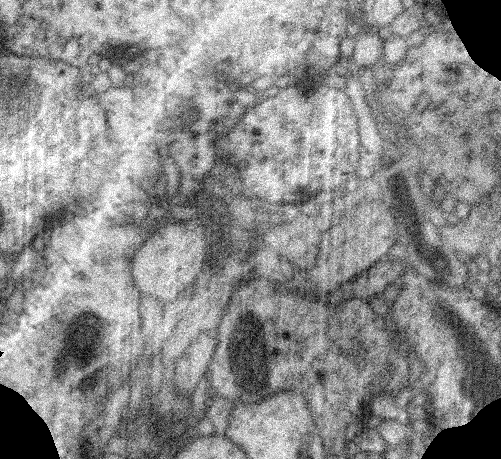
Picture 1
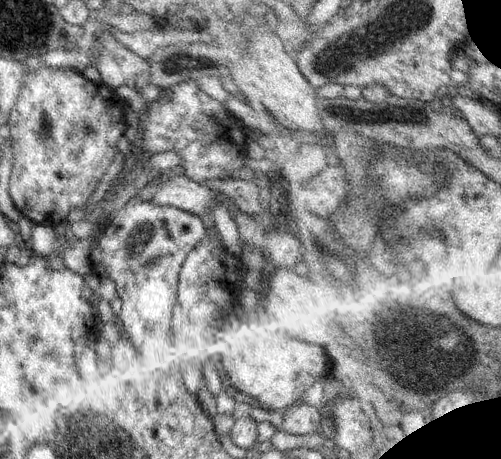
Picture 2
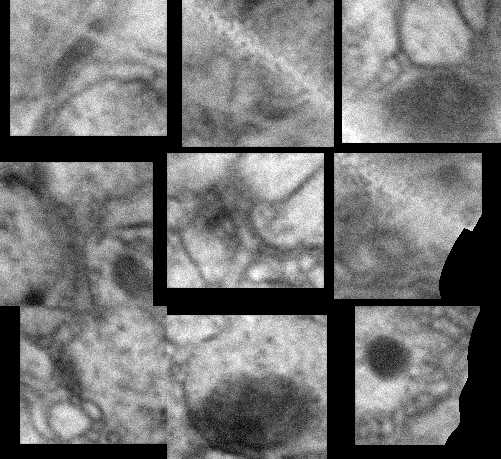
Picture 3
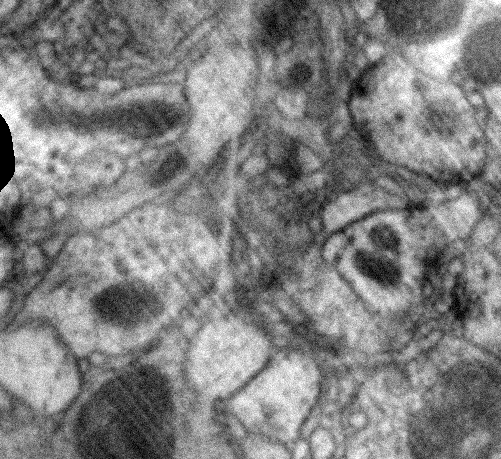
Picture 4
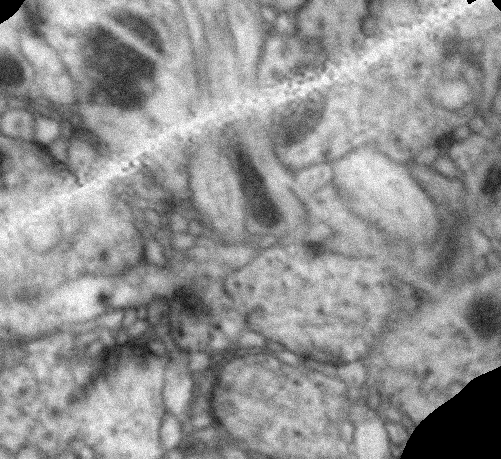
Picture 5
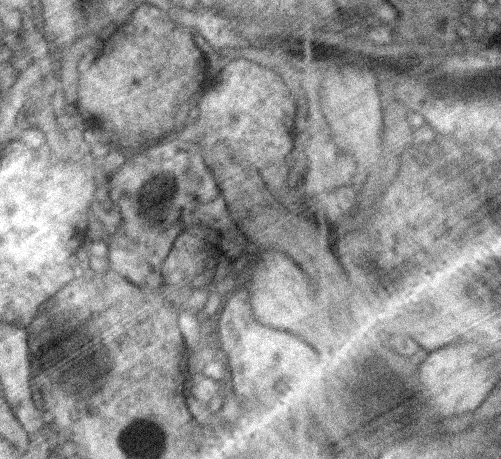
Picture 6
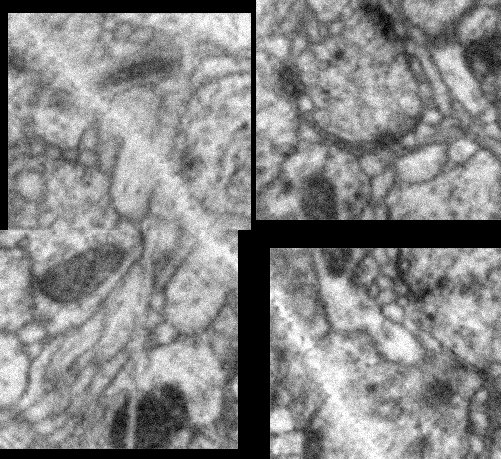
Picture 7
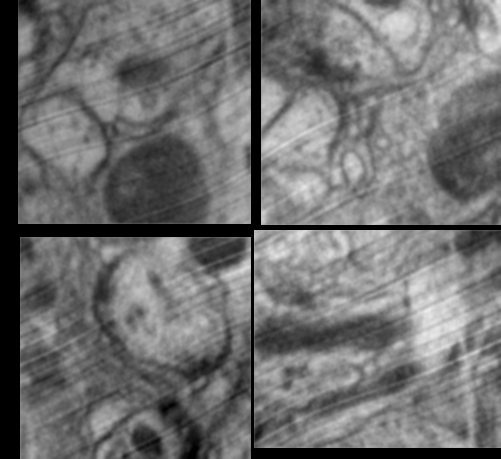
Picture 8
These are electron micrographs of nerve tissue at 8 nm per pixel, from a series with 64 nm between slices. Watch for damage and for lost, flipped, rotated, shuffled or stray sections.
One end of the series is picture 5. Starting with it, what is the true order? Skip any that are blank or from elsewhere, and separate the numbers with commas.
5, 7, 1, 6, 3, 2, 8, 4

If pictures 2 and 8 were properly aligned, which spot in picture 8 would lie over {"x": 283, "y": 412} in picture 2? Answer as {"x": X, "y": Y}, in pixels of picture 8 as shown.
{"x": 318, "y": 173}

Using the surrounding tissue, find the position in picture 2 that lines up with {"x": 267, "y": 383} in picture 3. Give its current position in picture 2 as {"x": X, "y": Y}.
{"x": 133, "y": 453}

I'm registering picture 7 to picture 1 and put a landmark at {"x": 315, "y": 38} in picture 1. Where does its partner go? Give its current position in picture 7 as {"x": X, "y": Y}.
{"x": 330, "y": 58}

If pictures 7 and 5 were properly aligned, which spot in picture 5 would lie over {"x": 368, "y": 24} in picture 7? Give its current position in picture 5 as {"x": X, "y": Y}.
{"x": 332, "y": 457}

